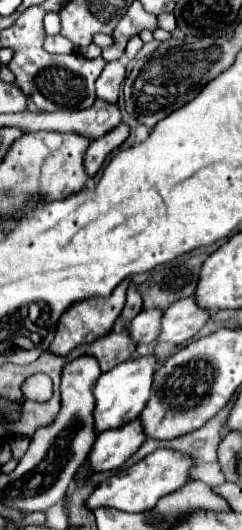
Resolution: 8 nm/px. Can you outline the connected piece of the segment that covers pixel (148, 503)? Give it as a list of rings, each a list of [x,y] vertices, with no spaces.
[[[155,449],[145,459],[137,461],[131,467],[121,469],[107,481],[99,483],[87,499],[86,507],[92,511],[99,507],[113,507],[113,509],[127,511],[127,513],[149,511],[157,505],[157,501],[163,495],[169,495],[169,493],[181,489],[183,485],[187,485],[191,481],[191,469],[193,467],[195,467],[193,455],[173,451],[173,449]]]

